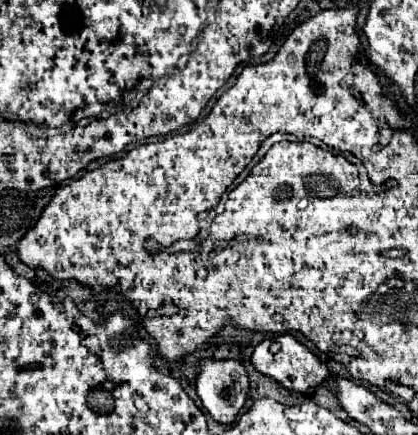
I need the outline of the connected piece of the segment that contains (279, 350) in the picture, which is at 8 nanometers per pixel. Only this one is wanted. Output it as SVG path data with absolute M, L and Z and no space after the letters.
M281 334L281 336L275 336L275 340L261 342L251 356L251 364L255 366L257 372L273 378L283 388L291 392L301 392L301 394L305 394L309 388L323 384L329 378L329 370L325 368L325 364L319 362L319 358L311 354L303 344L299 344L291 334Z

